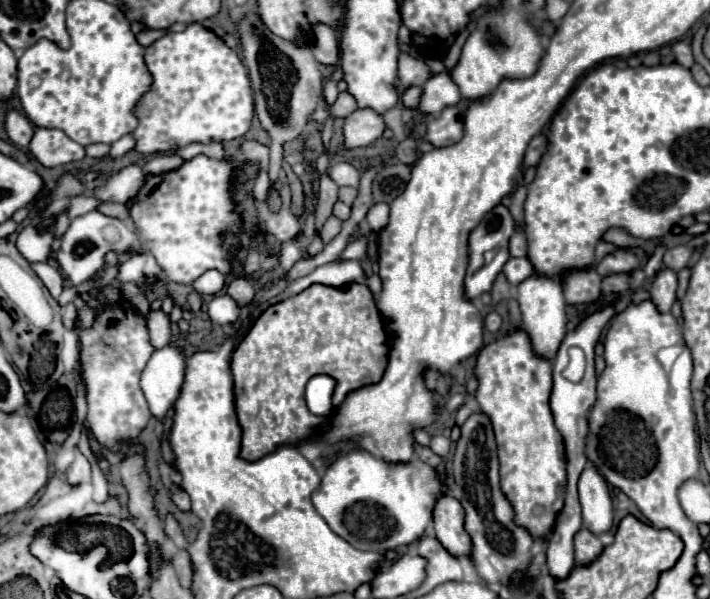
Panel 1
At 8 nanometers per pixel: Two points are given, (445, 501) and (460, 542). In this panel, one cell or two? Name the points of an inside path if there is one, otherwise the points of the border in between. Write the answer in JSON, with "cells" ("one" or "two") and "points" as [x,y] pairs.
{"cells":"one","points":[[442,513],[445,534]]}

